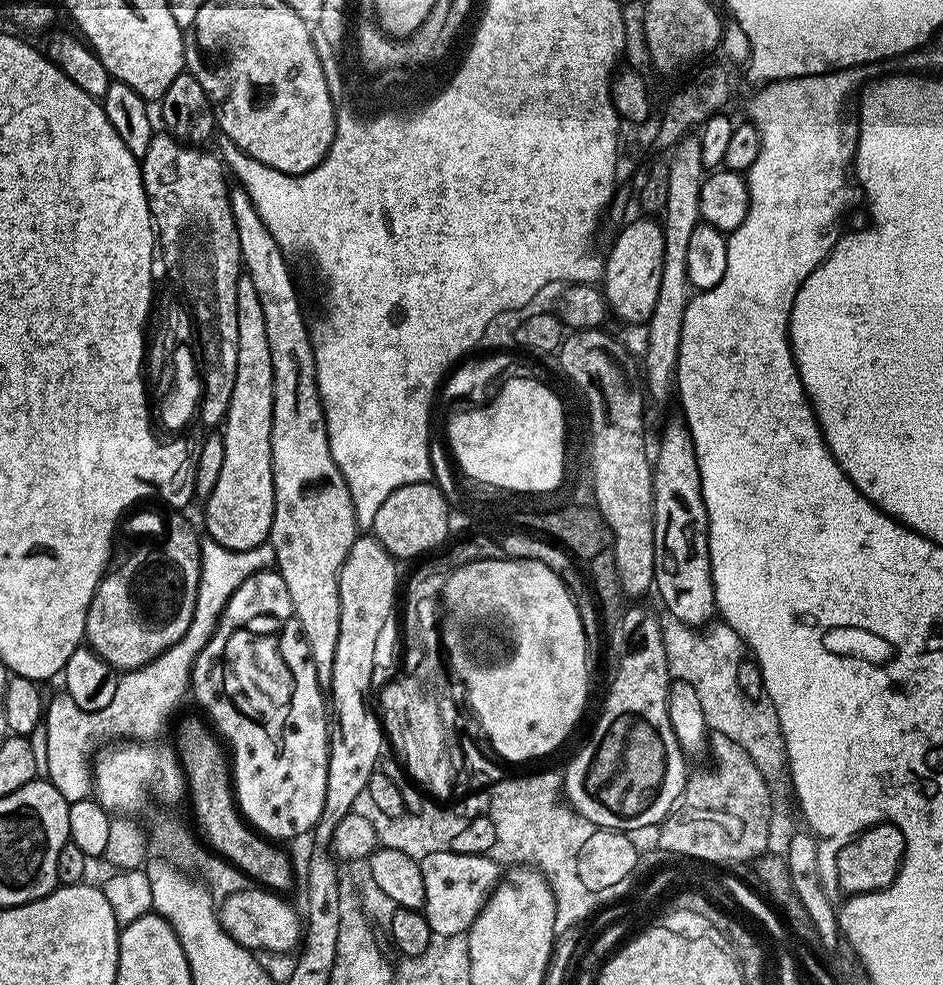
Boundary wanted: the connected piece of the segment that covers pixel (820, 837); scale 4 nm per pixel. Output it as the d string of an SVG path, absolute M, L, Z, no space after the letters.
M877 821L863 832L849 832L832 836L829 832L815 830L818 843L818 876L829 893L839 888L845 895L860 895L888 888L896 880L899 864L905 852L905 836L896 824Z

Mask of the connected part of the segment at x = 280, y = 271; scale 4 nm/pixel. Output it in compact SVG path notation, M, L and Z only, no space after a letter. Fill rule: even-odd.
M239 186L233 187L229 191L230 214L234 214L234 222L238 230L238 246L240 247L240 263L243 271L254 282L254 290L258 293L258 302L262 302L262 315L266 318L266 342L270 342L270 362L274 366L274 394L272 395L272 425L270 426L270 454L272 455L272 477L274 478L274 518L272 519L272 535L270 537L270 546L276 555L274 565L275 571L279 572L282 582L286 582L286 591L290 594L290 602L294 602L294 614L300 623L300 633L310 650L310 658L314 662L314 670L318 674L320 687L328 690L332 686L332 671L334 670L334 650L338 647L338 630L340 629L340 571L346 562L346 554L350 554L350 546L356 540L358 529L356 526L356 511L352 505L352 495L330 454L330 442L328 441L328 431L324 421L324 407L318 394L316 385L316 363L314 362L314 352L312 350L312 338L310 335L309 321L304 321L304 316L300 313L300 296L296 293L296 284L292 281L292 272L288 269L289 260L286 254L281 251L278 242L274 242L274 236L270 230L266 230L266 224L262 218L258 218L258 212L254 210L254 202L250 202L250 194Z

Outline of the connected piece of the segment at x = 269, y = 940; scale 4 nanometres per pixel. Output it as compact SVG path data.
M249 886L238 894L223 897L218 904L220 924L243 948L262 952L287 952L299 949L302 943L302 916L284 901L283 895L263 886Z

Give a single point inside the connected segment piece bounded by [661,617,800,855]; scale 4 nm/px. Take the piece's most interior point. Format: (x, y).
(708, 660)

